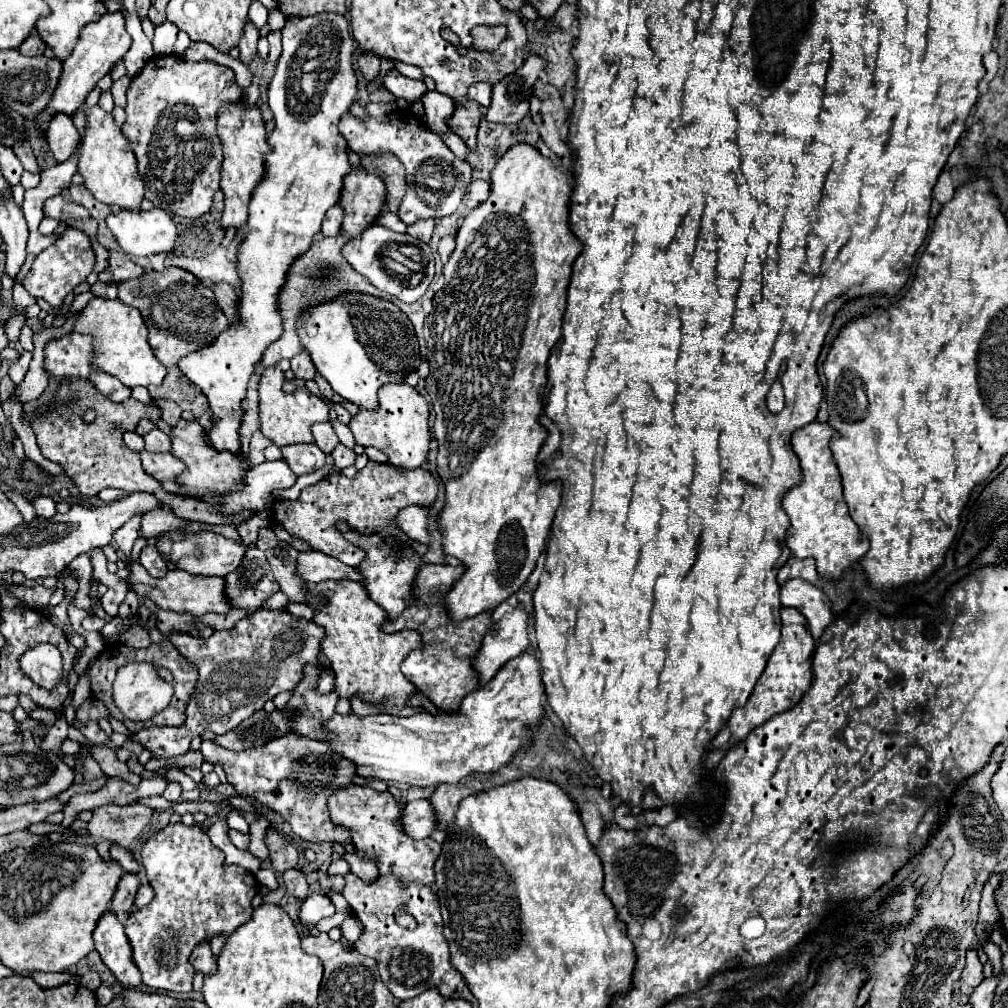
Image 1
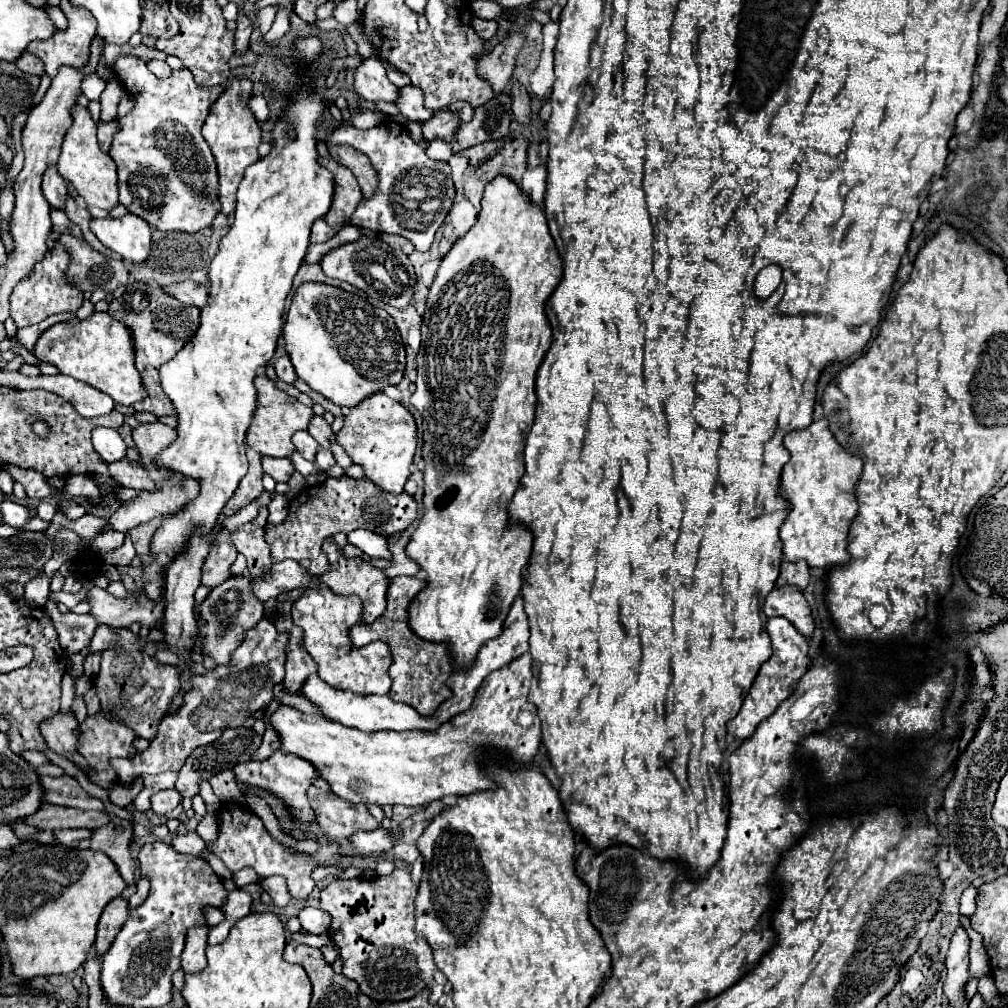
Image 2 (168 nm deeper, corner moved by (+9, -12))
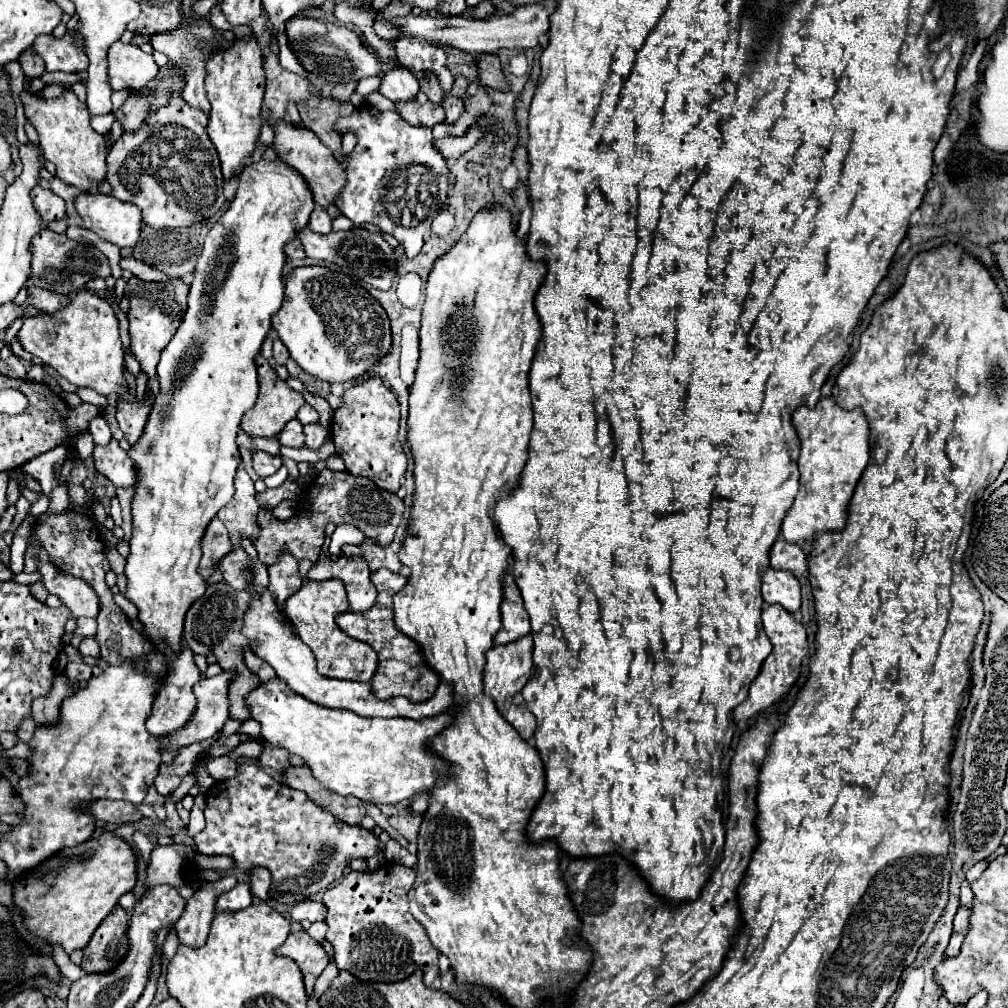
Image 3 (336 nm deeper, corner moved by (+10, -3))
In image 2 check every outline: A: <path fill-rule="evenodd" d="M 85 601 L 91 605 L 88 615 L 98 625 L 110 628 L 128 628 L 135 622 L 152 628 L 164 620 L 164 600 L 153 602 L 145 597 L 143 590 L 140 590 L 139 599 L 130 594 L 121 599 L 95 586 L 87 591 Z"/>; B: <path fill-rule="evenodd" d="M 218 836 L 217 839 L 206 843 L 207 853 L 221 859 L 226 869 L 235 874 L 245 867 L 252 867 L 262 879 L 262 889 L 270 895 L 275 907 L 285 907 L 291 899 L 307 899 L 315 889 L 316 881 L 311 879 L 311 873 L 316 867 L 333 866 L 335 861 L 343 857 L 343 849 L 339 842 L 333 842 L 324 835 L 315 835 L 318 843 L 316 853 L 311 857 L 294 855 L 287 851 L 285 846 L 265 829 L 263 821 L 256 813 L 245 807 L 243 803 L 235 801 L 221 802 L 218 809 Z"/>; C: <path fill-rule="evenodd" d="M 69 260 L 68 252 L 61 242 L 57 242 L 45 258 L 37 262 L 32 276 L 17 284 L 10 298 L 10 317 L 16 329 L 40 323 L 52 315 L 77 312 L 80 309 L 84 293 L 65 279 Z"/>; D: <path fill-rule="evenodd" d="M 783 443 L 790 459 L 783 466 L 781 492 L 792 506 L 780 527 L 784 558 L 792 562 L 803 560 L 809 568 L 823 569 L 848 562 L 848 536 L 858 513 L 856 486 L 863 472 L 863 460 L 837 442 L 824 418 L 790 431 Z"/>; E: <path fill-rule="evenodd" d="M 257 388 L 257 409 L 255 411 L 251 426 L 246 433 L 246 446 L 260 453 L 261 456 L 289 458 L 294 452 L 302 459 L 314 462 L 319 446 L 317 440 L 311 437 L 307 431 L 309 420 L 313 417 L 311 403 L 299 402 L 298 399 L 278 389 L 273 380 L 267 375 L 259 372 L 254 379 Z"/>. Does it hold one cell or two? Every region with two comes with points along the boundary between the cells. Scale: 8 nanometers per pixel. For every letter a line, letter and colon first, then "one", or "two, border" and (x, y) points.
A: one
B: two, border (263, 878), (270, 875), (281, 875), (285, 879), (285, 888), (292, 898)
C: one
D: one
E: two, border (306, 430), (297, 430), (292, 435), (291, 442), (295, 451)

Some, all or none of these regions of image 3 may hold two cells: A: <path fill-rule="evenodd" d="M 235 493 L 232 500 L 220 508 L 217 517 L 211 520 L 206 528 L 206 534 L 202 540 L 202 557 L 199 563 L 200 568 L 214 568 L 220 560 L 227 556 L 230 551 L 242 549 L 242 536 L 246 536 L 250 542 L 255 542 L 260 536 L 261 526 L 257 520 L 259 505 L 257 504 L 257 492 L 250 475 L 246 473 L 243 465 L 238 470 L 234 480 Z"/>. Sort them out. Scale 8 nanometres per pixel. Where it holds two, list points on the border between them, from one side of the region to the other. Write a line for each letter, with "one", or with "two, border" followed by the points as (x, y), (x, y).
A: two, border (216, 517), (227, 529), (230, 543), (234, 549)

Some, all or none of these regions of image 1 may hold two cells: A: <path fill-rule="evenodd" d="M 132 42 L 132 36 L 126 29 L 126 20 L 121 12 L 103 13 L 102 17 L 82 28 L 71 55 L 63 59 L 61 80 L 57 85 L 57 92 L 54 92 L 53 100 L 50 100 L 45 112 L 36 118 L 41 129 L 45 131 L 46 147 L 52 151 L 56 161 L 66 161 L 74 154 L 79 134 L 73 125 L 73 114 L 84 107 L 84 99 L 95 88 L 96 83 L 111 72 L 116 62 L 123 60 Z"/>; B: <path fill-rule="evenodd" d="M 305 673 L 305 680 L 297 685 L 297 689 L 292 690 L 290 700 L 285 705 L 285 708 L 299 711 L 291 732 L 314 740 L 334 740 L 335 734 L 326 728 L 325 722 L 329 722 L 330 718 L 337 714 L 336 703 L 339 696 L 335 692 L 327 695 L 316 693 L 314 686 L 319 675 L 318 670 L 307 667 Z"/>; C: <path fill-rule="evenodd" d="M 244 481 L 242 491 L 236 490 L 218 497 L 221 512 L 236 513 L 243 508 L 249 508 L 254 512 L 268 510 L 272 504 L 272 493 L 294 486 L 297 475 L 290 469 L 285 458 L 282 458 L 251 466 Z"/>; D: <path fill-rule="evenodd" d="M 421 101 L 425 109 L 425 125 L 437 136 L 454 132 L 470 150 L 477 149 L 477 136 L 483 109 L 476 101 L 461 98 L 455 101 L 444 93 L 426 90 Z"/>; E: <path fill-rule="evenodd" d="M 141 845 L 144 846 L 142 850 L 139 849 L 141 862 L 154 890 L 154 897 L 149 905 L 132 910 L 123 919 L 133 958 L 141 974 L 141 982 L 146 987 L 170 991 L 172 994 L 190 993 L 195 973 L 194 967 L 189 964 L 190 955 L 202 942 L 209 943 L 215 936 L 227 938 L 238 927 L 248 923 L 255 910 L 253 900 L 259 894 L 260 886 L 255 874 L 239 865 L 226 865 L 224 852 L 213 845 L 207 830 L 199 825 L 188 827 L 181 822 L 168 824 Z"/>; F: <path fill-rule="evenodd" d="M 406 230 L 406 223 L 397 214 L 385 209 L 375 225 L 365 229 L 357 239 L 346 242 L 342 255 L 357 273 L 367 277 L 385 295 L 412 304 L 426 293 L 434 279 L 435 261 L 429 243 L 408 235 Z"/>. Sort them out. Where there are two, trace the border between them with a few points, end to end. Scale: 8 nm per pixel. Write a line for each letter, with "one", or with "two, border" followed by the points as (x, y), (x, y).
A: two, border (71, 117), (64, 112), (56, 112), (49, 119), (45, 130)
B: one
C: one
D: two, border (457, 101), (448, 121), (452, 131)
E: one
F: two, border (376, 224), (378, 223), (396, 231), (404, 232)

